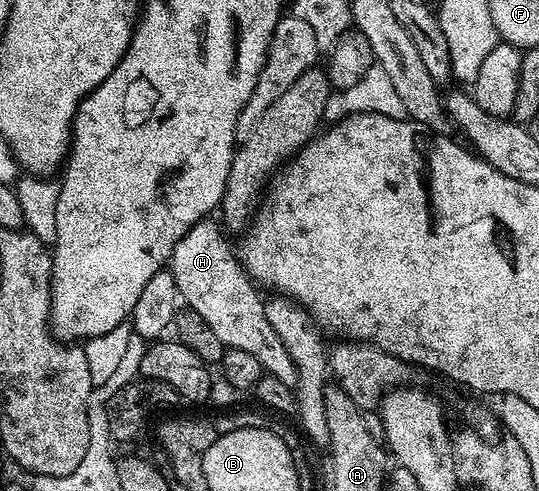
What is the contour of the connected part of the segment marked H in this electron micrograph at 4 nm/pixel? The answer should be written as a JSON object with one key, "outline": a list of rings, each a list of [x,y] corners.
{"outline":[[[204,221],[193,225],[189,233],[177,241],[169,260],[169,270],[176,281],[178,298],[205,320],[205,325],[213,329],[224,348],[242,349],[257,357],[266,374],[295,389],[298,385],[297,365],[293,363],[285,343],[277,337],[276,330],[269,325],[264,296],[259,296],[260,288],[244,271],[236,252],[232,247],[230,249],[223,237],[224,228],[219,227],[214,227],[211,221]]]}

